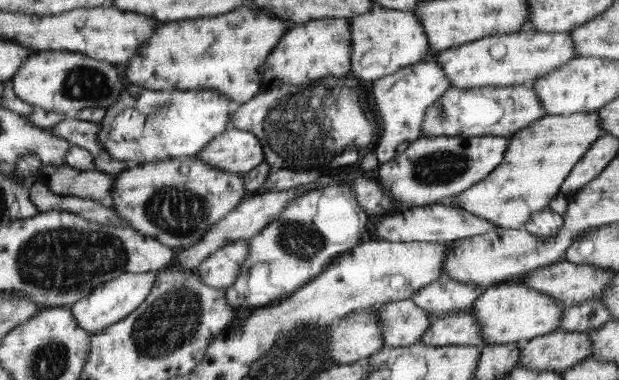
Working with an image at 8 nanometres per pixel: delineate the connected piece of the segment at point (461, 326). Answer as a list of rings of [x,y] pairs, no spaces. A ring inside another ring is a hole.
[[[457,312],[443,317],[435,317],[431,327],[423,335],[419,343],[432,347],[476,346],[482,348],[486,342],[481,340],[481,326],[477,324],[475,315],[468,312]]]

